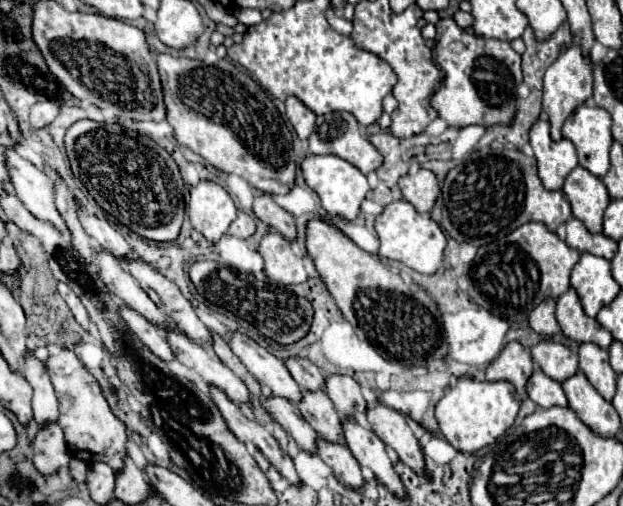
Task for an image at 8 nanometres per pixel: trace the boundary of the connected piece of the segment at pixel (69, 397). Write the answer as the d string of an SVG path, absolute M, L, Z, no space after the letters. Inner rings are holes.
M61 350L57 356L49 356L45 366L59 400L61 416L57 424L65 432L71 456L83 460L87 466L93 462L105 462L113 468L113 472L121 472L121 464L127 456L127 430L125 424L111 412L99 382L85 370L71 350Z

